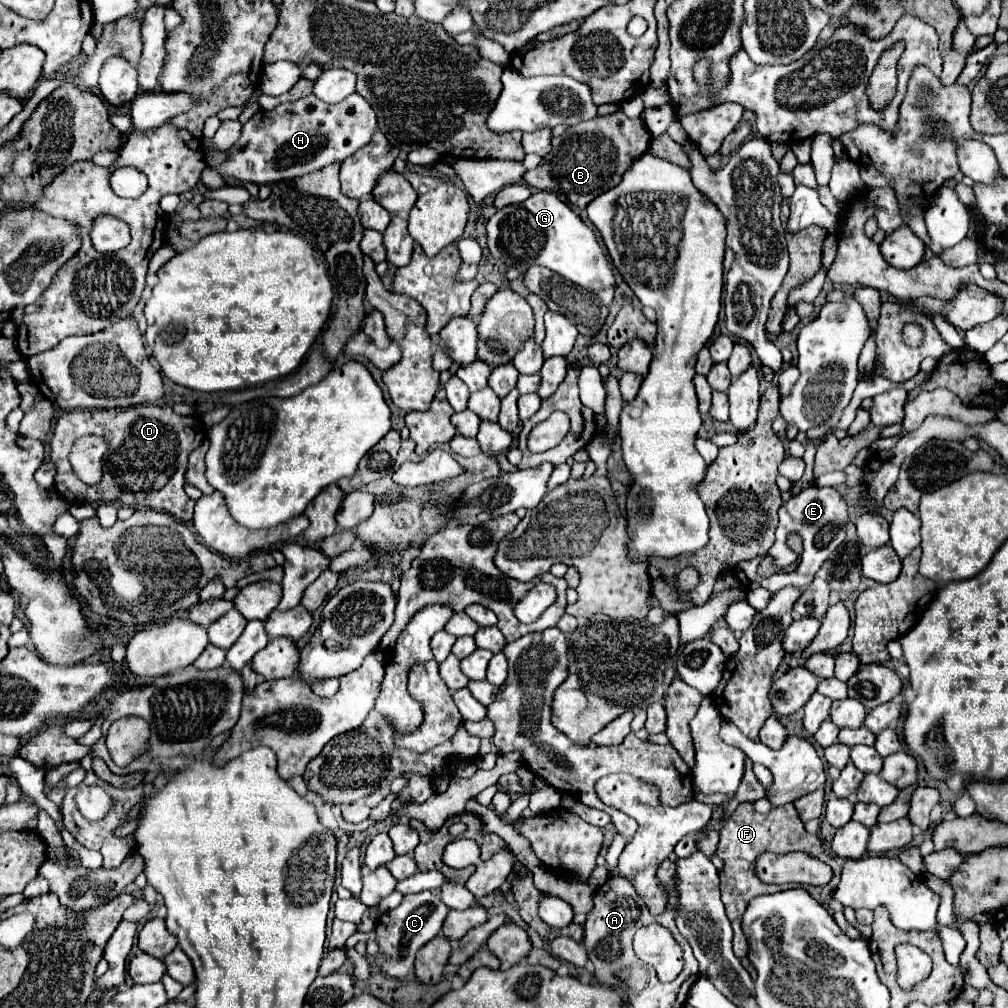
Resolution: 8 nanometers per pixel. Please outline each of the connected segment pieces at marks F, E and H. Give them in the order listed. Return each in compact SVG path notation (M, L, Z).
M743 803L739 805L731 817L727 817L725 825L721 827L721 839L719 839L719 847L717 847L717 857L723 859L725 867L723 867L723 873L721 873L721 899L725 903L725 909L727 909L727 917L733 925L733 953L735 957L743 959L747 957L749 953L749 945L747 945L747 939L743 935L743 929L741 929L741 915L743 911L747 909L749 901L757 895L767 895L767 893L777 893L781 889L787 889L787 885L765 885L757 879L755 875L755 859L759 853L763 851L773 851L773 853L789 853L789 851L807 851L807 853L813 853L815 857L819 857L821 861L829 863L833 867L833 879L831 883L827 883L825 887L807 887L811 897L819 903L827 903L833 889L837 887L839 883L839 877L841 877L841 865L837 863L835 857L829 857L823 849L823 843L817 835L809 835L803 827L803 821L799 819L799 813L793 805L783 805L783 807L775 807L771 809L769 815L761 815L755 811L753 803Z
M807 487L803 489L797 497L791 497L787 503L781 505L779 509L779 525L777 525L777 545L787 541L787 535L797 533L803 537L803 559L797 571L793 571L791 575L787 573L779 573L777 577L769 577L763 579L757 575L757 565L761 561L761 557L755 557L751 560L743 560L735 569L735 577L739 581L741 587L749 589L751 585L761 585L765 589L769 589L771 593L777 593L779 589L783 589L785 585L795 585L797 589L807 589L807 585L813 581L815 573L819 571L819 567L827 561L827 557L845 541L845 523L847 523L847 503L843 501L843 497L833 489L833 487Z
M359 93L335 105L323 103L315 95L307 95L295 103L277 105L273 111L257 111L243 125L237 143L225 151L227 159L213 169L223 179L231 177L257 185L291 181L331 163L343 163L351 153L371 141L375 129L377 115Z

